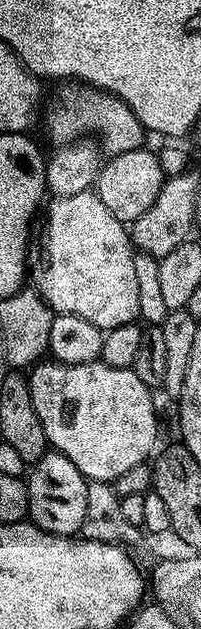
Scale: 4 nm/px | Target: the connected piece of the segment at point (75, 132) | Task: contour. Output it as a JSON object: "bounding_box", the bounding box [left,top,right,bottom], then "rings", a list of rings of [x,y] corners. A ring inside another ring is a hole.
{"bounding_box":[46,84,148,156],"rings":[[[85,84],[59,86],[62,87],[58,90],[54,111],[46,118],[46,130],[50,133],[55,147],[64,146],[67,142],[75,142],[76,139],[94,132],[90,130],[99,130],[102,133],[100,145],[110,156],[139,149],[145,143],[142,141],[148,138],[148,132],[140,124],[140,120],[136,120],[136,114],[124,104],[124,100],[112,96],[107,90],[97,90],[95,86]]]}

